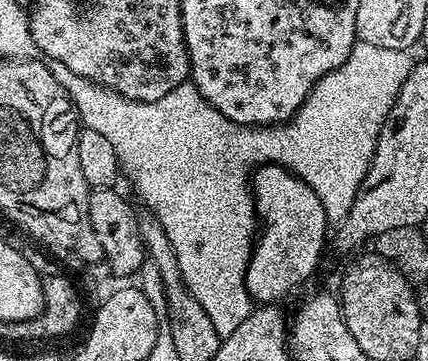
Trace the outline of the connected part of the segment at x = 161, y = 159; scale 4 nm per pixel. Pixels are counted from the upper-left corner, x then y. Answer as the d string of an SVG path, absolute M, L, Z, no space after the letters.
M361 41L356 42L346 59L346 63L342 63L342 67L338 67L327 73L322 79L318 79L318 83L312 88L308 98L304 100L304 106L292 116L290 121L286 121L282 125L239 125L234 123L230 119L226 119L226 115L222 115L217 109L210 107L210 103L206 103L206 99L198 91L198 87L192 84L191 80L186 80L178 87L174 87L174 91L170 91L170 95L162 95L162 99L127 101L124 97L118 96L112 89L106 89L82 75L76 75L74 71L70 71L70 67L66 67L66 63L53 61L50 68L54 79L58 79L58 83L62 83L69 99L72 100L79 124L90 131L98 131L98 135L104 136L105 139L110 139L110 147L114 147L114 155L120 164L121 174L125 178L128 176L133 191L140 196L141 202L139 201L139 204L141 206L144 204L143 208L147 212L153 213L158 219L158 223L162 223L162 231L166 231L166 239L170 239L170 247L174 247L174 255L178 255L178 267L180 268L180 277L184 280L184 286L191 291L194 299L198 299L198 303L202 303L206 315L210 315L210 323L214 323L214 327L222 339L226 335L230 335L230 331L236 330L242 324L242 319L246 319L246 315L250 315L254 308L254 302L244 282L248 264L252 258L254 242L258 236L258 214L250 188L250 178L253 172L262 165L280 165L284 169L289 169L311 187L314 195L318 195L318 199L322 199L322 207L328 212L329 226L338 227L344 222L346 215L350 215L350 207L354 207L354 199L358 195L358 191L368 174L370 163L374 159L374 147L378 143L380 128L384 126L389 111L398 99L396 77L380 77L380 47L374 47L370 43L362 43Z

